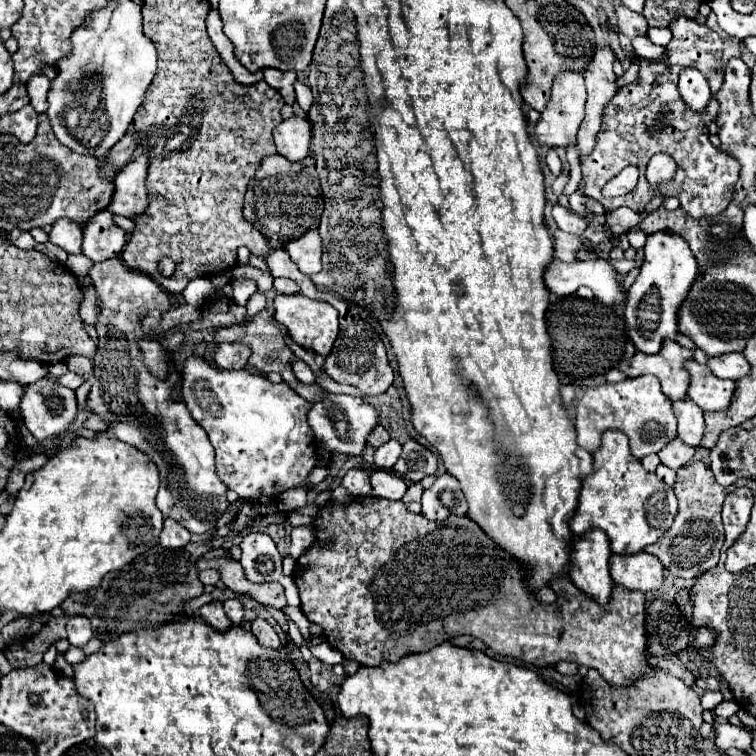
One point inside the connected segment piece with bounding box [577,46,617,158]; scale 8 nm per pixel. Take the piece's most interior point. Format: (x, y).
(599, 77)

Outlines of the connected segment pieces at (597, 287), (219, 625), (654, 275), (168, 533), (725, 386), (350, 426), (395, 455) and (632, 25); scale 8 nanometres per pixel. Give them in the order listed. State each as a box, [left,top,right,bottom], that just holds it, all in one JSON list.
[[543,258,623,304],[201,602,233,630],[625,230,699,354],[159,518,191,548],[685,360,735,412],[309,394,379,456],[373,440,401,470],[615,2,647,38]]

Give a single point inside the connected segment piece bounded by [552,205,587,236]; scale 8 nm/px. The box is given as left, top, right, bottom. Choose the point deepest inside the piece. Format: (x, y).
(567, 222)

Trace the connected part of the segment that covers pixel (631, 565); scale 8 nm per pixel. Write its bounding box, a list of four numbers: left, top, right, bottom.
[609,552,663,592]

